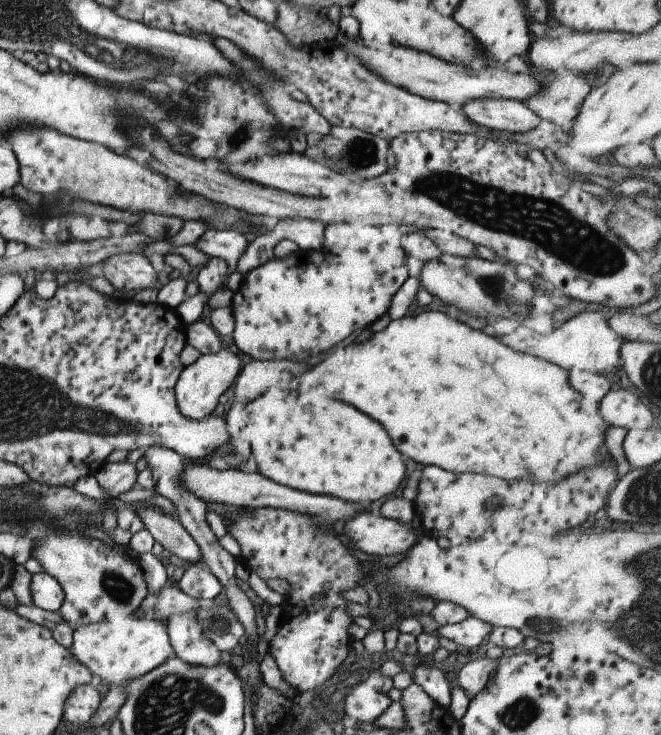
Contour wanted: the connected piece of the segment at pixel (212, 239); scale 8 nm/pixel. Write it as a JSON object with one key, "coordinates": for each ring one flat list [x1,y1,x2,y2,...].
{"coordinates":[[208,230,196,242,196,246,200,250,204,250,208,254,208,257,226,260,228,262,229,272,233,273,236,271,236,264,238,264,240,256,246,252,246,246,248,246,249,241,251,241,251,236,245,233]]}

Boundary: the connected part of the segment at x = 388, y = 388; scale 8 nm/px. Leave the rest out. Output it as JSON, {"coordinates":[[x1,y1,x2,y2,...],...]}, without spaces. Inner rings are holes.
{"coordinates":[[420,312,418,316,406,316,400,320,392,320,390,326,386,326,384,330,376,332,370,340,366,342,358,342,358,344,348,344,348,346,336,346,332,348,322,362,318,362,318,366,312,366,316,370,312,370,314,374,308,374,308,378,318,384,322,388,322,394,326,394,328,398,338,398,344,400,348,404,352,404,354,408,358,408,360,412,366,412,368,416,376,418,386,432,392,436,392,440,396,440,396,446,400,448,400,452,404,452,408,458,420,462,420,464,434,464,440,466,444,470,450,472,482,472,482,474,492,474,492,476,500,476,504,478,524,478,524,476,536,476,532,478,532,482,550,482,556,480,560,476,572,476,582,468,588,466,596,466,599,460,602,460,602,454,606,454,608,449,605,445,605,432,610,424,604,420,599,413,598,401,590,400,583,397,581,393,570,388,568,384,568,376,565,370,556,364,550,364,543,358,534,358,528,354,522,354,502,342,498,342,492,336,484,336,482,330,474,330,468,328,466,324,462,324,460,320,446,316,442,312]]}

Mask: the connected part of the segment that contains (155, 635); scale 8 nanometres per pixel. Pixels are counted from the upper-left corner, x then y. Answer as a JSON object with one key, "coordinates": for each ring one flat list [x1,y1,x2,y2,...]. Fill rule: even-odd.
{"coordinates":[[132,616,118,621,102,620,98,624,84,624,73,632,72,656,93,674,95,683,111,688,119,687,148,674,168,660,174,652,165,624,160,619]]}

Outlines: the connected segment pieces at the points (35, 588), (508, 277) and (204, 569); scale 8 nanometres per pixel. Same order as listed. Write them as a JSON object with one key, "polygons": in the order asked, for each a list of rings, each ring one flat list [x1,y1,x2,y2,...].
{"polygons":[[[44,571,32,575,30,594,32,594,33,604,48,612,60,610,65,595,60,583]],[[443,254,440,260,424,262,419,275,421,287,442,302,464,310,468,316,489,320,490,317,524,319,534,310,531,300,535,290,529,280,520,279,511,264,477,257]],[[196,563,184,570,178,587,184,594,211,604,220,594,223,586,204,563]]]}

